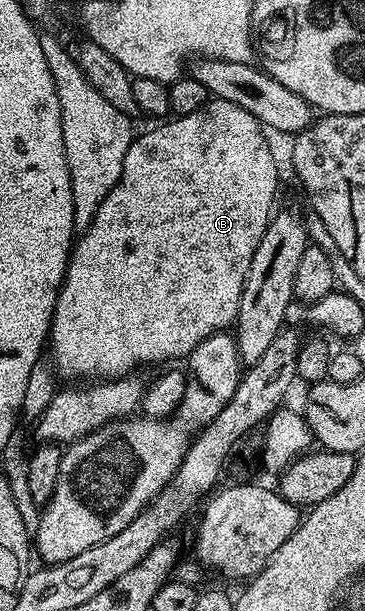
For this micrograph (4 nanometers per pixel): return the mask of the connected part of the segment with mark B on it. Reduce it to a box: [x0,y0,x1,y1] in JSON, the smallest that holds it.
[48,98,277,382]

